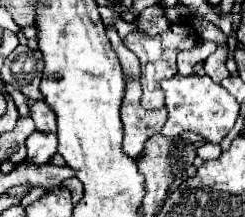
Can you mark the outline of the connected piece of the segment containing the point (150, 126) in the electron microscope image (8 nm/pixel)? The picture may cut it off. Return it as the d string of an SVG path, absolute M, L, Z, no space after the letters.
M107 26L107 36L113 44L113 50L117 52L117 58L121 62L121 68L125 72L125 82L127 82L127 92L125 92L125 100L123 100L123 106L121 106L121 120L123 120L123 126L125 126L125 138L123 138L123 152L129 156L129 158L137 158L141 152L143 152L143 144L145 140L158 131L160 131L167 120L167 109L165 107L157 110L145 110L141 106L141 84L139 84L139 60L125 48L123 40L119 38L117 30Z

